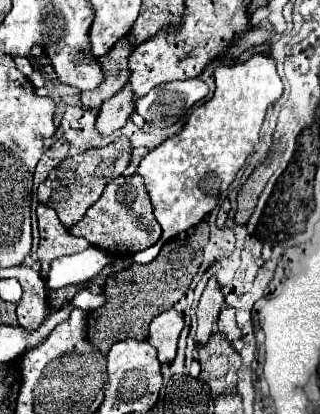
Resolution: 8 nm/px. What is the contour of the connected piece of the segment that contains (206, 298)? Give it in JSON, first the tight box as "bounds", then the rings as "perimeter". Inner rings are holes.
{"bounds":[195,277,225,345],"perimeter":[[[209,277],[209,283],[207,283],[207,287],[201,295],[199,307],[197,307],[197,323],[199,323],[197,335],[195,335],[197,345],[203,345],[203,341],[209,339],[209,335],[213,333],[213,327],[217,323],[217,317],[219,317],[219,311],[223,305],[225,305],[225,297],[217,283],[217,277]]]}

